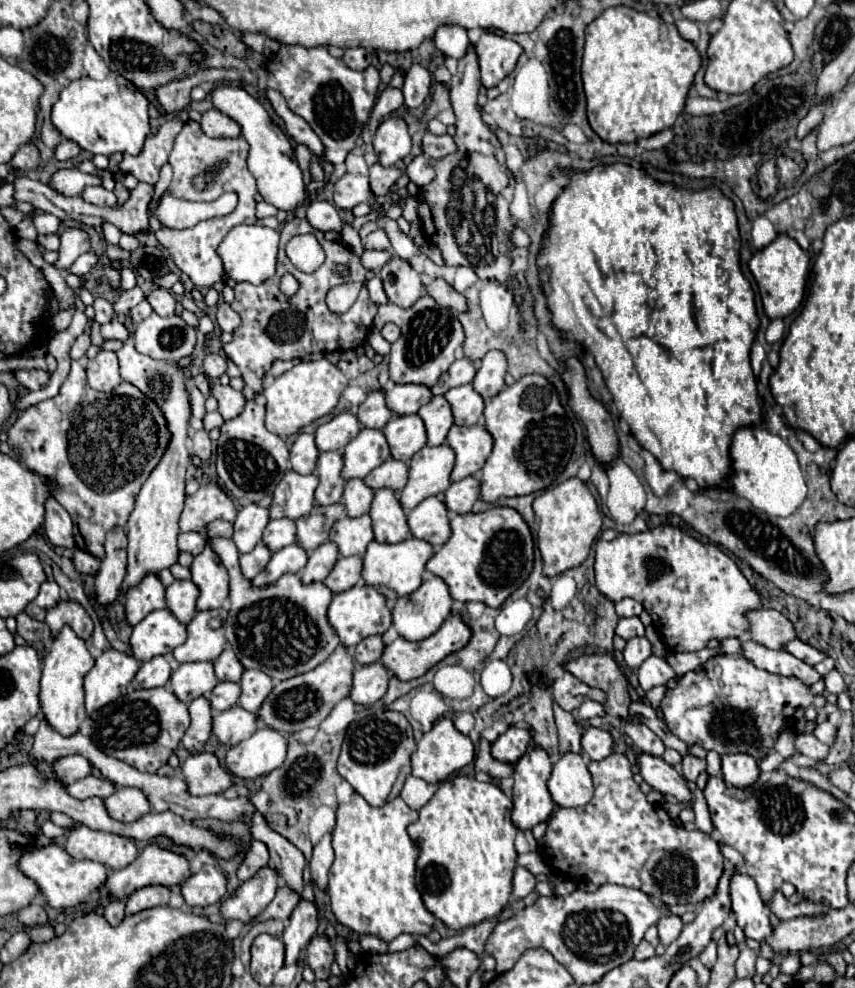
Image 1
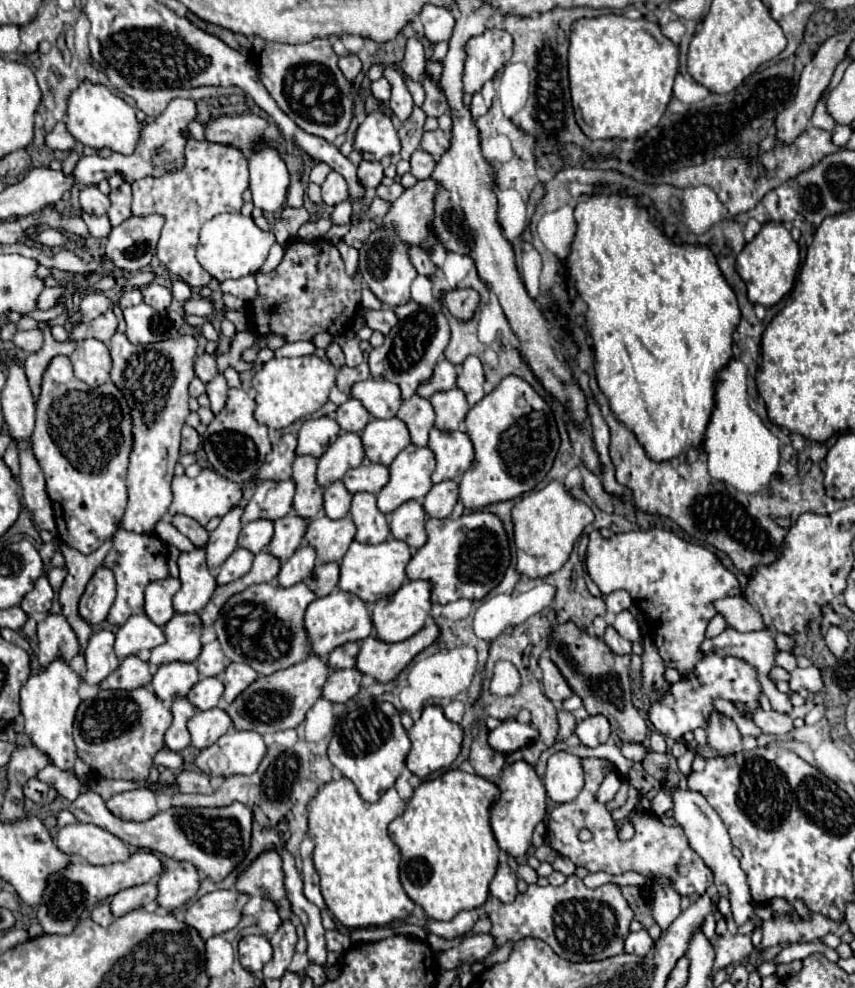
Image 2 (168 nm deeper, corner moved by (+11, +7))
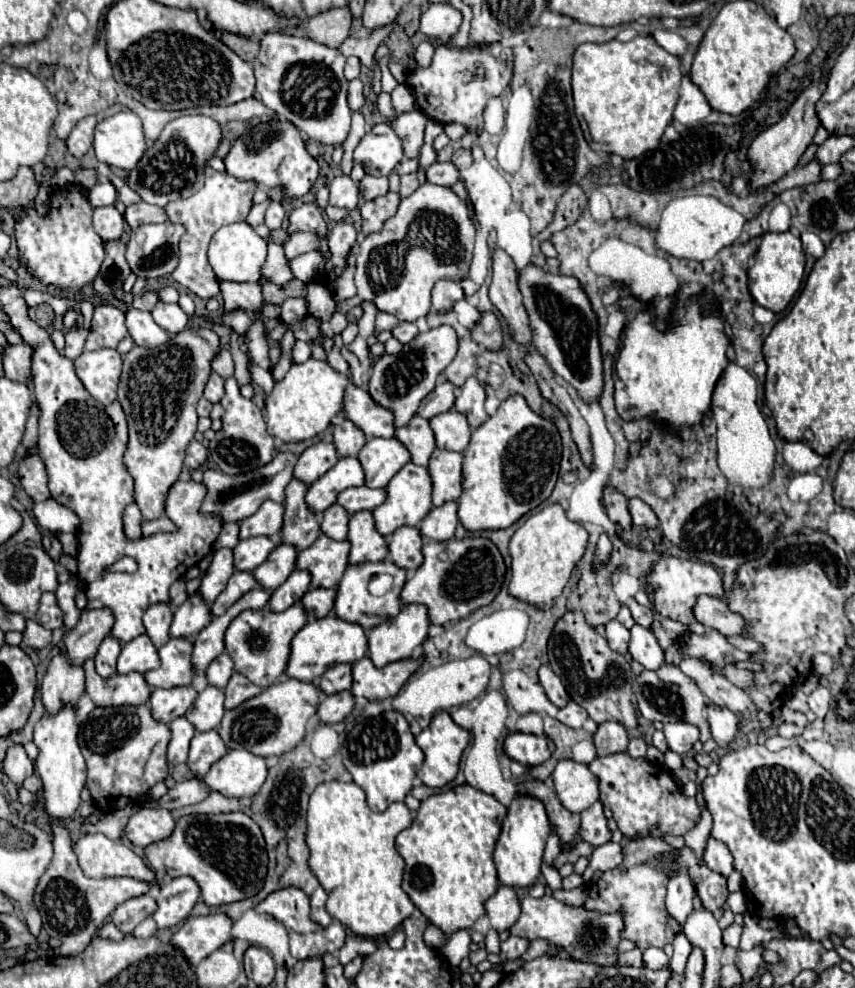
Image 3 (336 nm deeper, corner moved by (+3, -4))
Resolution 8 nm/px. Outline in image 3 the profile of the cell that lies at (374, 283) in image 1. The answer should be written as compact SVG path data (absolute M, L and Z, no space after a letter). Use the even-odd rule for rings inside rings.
M379 312L379 314L377 314L377 324L375 324L375 330L377 330L377 332L381 332L381 330L391 330L395 324L399 324L399 320L397 320L393 314Z

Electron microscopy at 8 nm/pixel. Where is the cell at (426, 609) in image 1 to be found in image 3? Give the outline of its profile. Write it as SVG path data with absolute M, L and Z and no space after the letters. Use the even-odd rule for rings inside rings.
M405 604L395 618L383 620L369 632L369 658L375 666L385 666L409 658L429 632L425 604Z

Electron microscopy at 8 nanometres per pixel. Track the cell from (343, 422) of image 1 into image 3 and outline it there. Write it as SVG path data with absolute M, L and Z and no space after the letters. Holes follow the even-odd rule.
M317 442L317 444L311 444L299 456L293 474L305 484L313 484L327 470L331 470L337 464L337 460L339 456L337 456L337 448L333 442Z

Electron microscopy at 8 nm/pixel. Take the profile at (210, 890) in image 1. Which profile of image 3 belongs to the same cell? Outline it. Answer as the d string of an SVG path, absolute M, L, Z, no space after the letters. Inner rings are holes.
M179 876L161 884L161 894L157 898L157 912L153 914L159 928L171 928L183 922L195 902L199 900L199 884L191 876Z

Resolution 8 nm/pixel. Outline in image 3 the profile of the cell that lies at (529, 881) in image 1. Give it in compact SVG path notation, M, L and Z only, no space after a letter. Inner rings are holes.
M499 886L495 896L491 896L485 902L485 910L487 910L487 916L491 920L491 926L497 932L503 932L511 924L517 922L517 916L521 914L521 902L519 902L519 896L513 888Z

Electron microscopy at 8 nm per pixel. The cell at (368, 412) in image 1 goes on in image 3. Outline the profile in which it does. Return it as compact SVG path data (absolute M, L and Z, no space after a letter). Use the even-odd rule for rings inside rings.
M343 420L339 426L333 428L333 442L341 456L357 456L367 438L351 420Z

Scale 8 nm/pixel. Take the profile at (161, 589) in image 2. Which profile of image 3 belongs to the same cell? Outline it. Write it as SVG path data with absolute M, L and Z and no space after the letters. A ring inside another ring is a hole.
M153 604L143 614L143 624L147 636L153 640L157 648L161 648L169 636L169 624L173 622L173 610L169 604Z

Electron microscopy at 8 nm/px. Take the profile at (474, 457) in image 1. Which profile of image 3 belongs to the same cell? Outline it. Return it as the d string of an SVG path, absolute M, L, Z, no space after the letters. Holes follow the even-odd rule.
M437 448L429 460L429 474L433 482L433 504L441 506L449 500L459 500L463 488L463 454Z

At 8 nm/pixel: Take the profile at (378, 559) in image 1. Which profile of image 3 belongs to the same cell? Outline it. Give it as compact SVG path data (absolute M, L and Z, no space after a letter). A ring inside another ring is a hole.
M383 560L383 562L363 562L363 564L349 564L339 586L337 586L337 598L335 598L335 614L343 620L349 620L349 622L357 622L361 624L363 628L373 628L377 626L381 620L387 620L387 618L393 618L397 616L397 612L401 610L401 590L405 586L405 580L407 580L407 572L405 568L397 568L397 564L393 564L391 560ZM381 572L387 572L393 576L393 588L381 596L381 598L375 598L369 594L367 590L367 584L371 580L373 574L381 574Z

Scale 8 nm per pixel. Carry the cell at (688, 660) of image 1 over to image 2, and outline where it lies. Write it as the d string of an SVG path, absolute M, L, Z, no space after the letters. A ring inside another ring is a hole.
M727 627L721 635L717 635L713 639L705 639L701 643L701 651L705 655L723 651L723 657L739 657L739 659L747 661L749 665L753 665L753 669L757 669L763 691L769 697L777 697L777 689L769 687L771 683L769 683L769 675L767 675L769 669L773 667L773 659L777 655L773 635L775 635L773 629L763 629L757 633L737 633L735 629Z

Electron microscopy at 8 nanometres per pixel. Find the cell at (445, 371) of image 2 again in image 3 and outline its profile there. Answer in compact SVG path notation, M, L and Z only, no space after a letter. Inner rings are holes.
M445 380L437 384L437 388L423 400L423 404L419 406L419 416L431 420L441 412L451 410L453 404L455 404L455 386Z

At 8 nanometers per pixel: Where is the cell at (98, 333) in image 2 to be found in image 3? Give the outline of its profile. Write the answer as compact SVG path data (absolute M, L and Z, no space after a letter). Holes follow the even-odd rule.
M99 304L95 306L91 332L87 336L85 350L99 350L99 348L117 348L117 344L127 336L125 314L111 306Z

